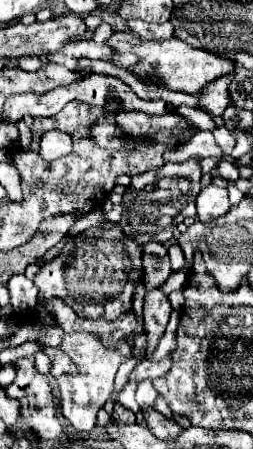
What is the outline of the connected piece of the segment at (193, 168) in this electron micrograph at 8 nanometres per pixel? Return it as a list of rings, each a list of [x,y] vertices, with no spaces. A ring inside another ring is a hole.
[[[188,159],[184,163],[166,163],[158,169],[132,177],[130,185],[126,187],[126,191],[122,195],[122,199],[124,199],[122,219],[114,225],[124,229],[124,235],[138,239],[140,245],[144,245],[148,241],[158,241],[158,243],[170,241],[172,235],[168,235],[166,229],[182,223],[186,217],[196,217],[194,201],[200,193],[200,179],[202,179],[202,171],[200,171],[200,163],[196,159]]]

